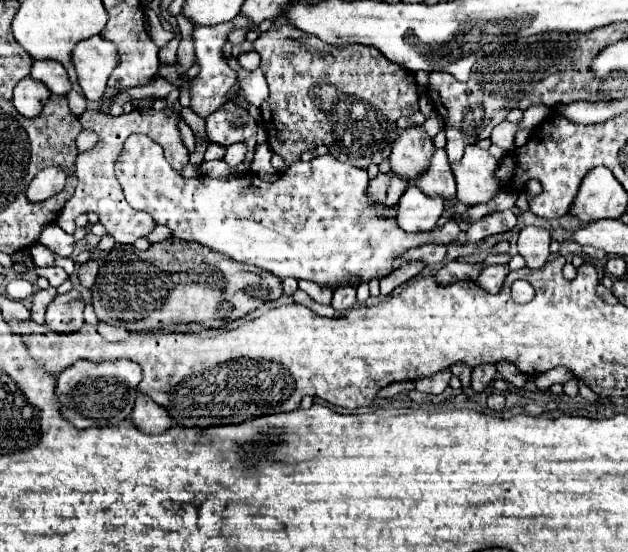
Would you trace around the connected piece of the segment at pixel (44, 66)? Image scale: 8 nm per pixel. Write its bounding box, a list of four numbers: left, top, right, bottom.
[30,60,72,94]

